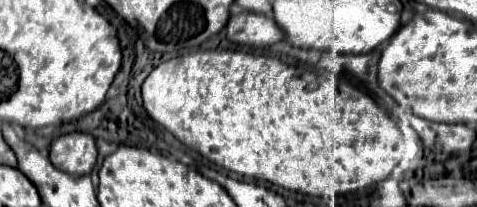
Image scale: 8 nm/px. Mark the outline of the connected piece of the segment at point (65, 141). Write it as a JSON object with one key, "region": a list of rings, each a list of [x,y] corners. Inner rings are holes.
{"region":[[[66,133],[52,141],[50,161],[64,173],[88,175],[96,167],[96,141],[90,133]]]}

